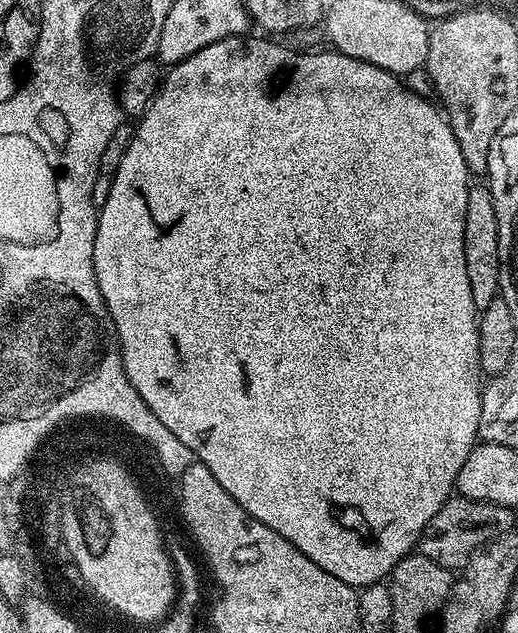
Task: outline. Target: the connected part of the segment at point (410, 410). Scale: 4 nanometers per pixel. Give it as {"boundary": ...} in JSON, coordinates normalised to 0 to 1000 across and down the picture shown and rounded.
{"boundary":[[[454,57],[454,58],[448,58],[448,60],[434,60],[434,62],[432,62],[432,63],[417,63],[417,70],[402,70],[402,76],[386,76],[386,82],[378,82],[378,84],[376,84],[376,85],[373,85],[373,87],[371,87],[371,88],[363,88],[363,95],[355,95],[355,96],[353,96],[353,98],[342,98],[342,100],[340,100],[340,103],[336,103],[336,104],[330,104],[330,106],[326,106],[326,111],[324,111],[324,115],[328,115],[328,118],[324,118],[324,120],[322,120],[322,123],[320,123],[320,118],[319,118],[319,122],[315,122],[315,123],[313,123],[313,125],[311,125],[311,130],[309,130],[309,134],[307,134],[307,139],[305,139],[305,147],[303,147],[303,148],[299,148],[299,150],[297,150],[297,156],[293,156],[293,158],[292,158],[292,161],[290,161],[290,167],[288,167],[288,169],[286,169],[286,172],[284,172],[284,174],[280,174],[280,177],[278,177],[278,179],[274,179],[274,183],[272,183],[272,186],[268,186],[268,188],[264,188],[264,193],[263,193],[263,197],[261,197],[261,199],[259,199],[259,201],[257,201],[257,218],[255,218],[255,221],[253,221],[253,224],[251,224],[251,226],[249,226],[249,227],[247,227],[247,231],[245,231],[245,239],[243,239],[243,240],[239,240],[239,246],[237,246],[237,251],[236,251],[236,253],[234,253],[234,254],[232,254],[232,259],[230,259],[230,264],[228,264],[228,265],[224,265],[224,269],[222,269],[222,272],[220,272],[220,276],[218,276],[218,280],[214,280],[214,281],[212,281],[212,283],[210,283],[210,288],[208,288],[208,291],[212,291],[212,302],[208,302],[208,303],[207,303],[207,306],[205,306],[205,314],[201,314],[201,316],[199,316],[199,319],[197,319],[197,314],[195,314],[195,319],[193,319],[193,330],[191,330],[191,332],[189,332],[189,359],[187,359],[187,360],[185,360],[185,379],[183,379],[183,381],[181,381],[181,397],[180,397],[180,398],[178,398],[178,417],[180,417],[180,419],[181,419],[181,428],[183,428],[183,430],[185,430],[185,449],[187,449],[187,450],[189,450],[189,453],[191,453],[191,455],[193,455],[193,468],[201,468],[201,480],[203,480],[203,482],[205,482],[205,485],[207,485],[207,487],[208,487],[208,493],[210,493],[210,494],[212,494],[212,504],[216,504],[216,507],[218,507],[218,509],[220,509],[220,521],[222,521],[222,524],[226,524],[226,526],[228,526],[228,547],[230,547],[230,548],[232,548],[232,551],[234,551],[234,553],[236,553],[236,575],[237,575],[237,588],[239,588],[239,589],[241,589],[241,591],[243,591],[243,592],[245,592],[245,594],[247,594],[247,600],[249,600],[249,602],[251,602],[251,605],[253,605],[253,607],[255,607],[255,613],[263,613],[263,619],[270,619],[270,632],[278,632],[278,638],[286,638],[286,645],[293,645],[293,651],[301,651],[301,664],[309,664],[309,670],[317,670],[317,676],[324,676],[324,682],[332,682],[332,689],[340,689],[340,695],[349,695],[349,698],[353,698],[353,700],[355,700],[355,701],[363,701],[363,708],[365,708],[365,709],[367,709],[367,712],[369,712],[369,714],[371,714],[371,716],[373,716],[373,717],[375,717],[375,722],[376,722],[376,725],[380,725],[380,728],[382,728],[382,730],[384,730],[384,731],[390,731],[390,733],[392,733],[392,735],[396,735],[396,736],[398,736],[398,738],[400,738],[400,739],[402,739],[402,746],[409,746],[409,747],[411,747],[411,749],[419,749],[419,750],[421,750],[421,757],[423,757],[423,758],[425,758],[425,765],[427,765],[427,768],[429,768],[429,769],[431,769],[431,771],[432,771],[432,777],[440,777],[440,779],[442,779],[442,780],[446,780],[446,782],[448,782],[448,784],[450,784],[450,787],[454,787],[454,788],[456,788],[456,790],[458,790],[458,793],[459,793],[459,795],[461,795],[461,796],[465,796],[465,799],[467,799],[467,801],[471,801],[471,804],[475,804],[475,806],[477,806],[477,807],[479,807],[479,810],[483,810],[483,812],[485,812],[485,814],[486,814],[486,815],[494,815],[494,821],[502,821],[502,823],[504,823],[504,825],[508,825],[508,826],[510,826],[510,828],[517,828],[517,834],[525,834],[525,836],[527,836],[527,837],[533,837],[533,839],[537,839],[537,840],[541,840],[541,844],[542,844],[542,845],[544,845],[544,847],[548,847],[548,853],[556,853],[556,855],[558,855],[558,856],[562,856],[562,859],[564,859],[564,861],[568,861],[568,863],[569,863],[569,864],[571,864],[571,867],[575,867],[575,869],[577,869],[577,870],[579,870],[579,872],[587,872],[587,878],[595,878],[595,885],[602,885],[602,891],[610,891],[610,893],[612,893],[612,894],[614,894],[614,896],[616,896],[616,897],[620,897],[620,899],[622,899],[622,900],[624,900],[624,902],[625,902],[625,904],[633,904],[633,905],[635,905],[635,907],[639,907],[639,908],[641,908],[641,910],[649,910],[649,916],[664,916],[664,923],[672,923],[672,924],[674,924],[674,926],[680,926],[680,927],[685,927],[685,929],[705,929],[705,927],[710,927],[710,926],[720,926],[720,924],[724,924],[724,921],[726,921],[726,918],[730,918],[730,907],[737,907],[737,899],[739,899],[739,897],[751,897],[751,896],[753,896],[753,894],[755,894],[755,893],[759,893],[759,894],[764,894],[764,891],[772,891],[772,885],[774,885],[774,883],[776,883],[776,882],[780,882],[780,880],[784,880],[784,877],[786,877],[786,875],[790,875],[790,874],[793,874],[793,870],[797,870],[797,869],[799,869],[799,867],[801,867],[801,864],[805,864],[805,859],[807,859],[807,850],[809,850],[809,848],[811,848],[811,845],[815,845],[815,842],[817,842],[817,840],[819,840],[819,834],[820,834],[820,833],[822,833],[822,829],[824,829],[824,828],[826,828],[826,821],[834,821],[834,815],[842,815],[842,809],[849,809],[849,803],[851,803],[851,799],[853,799],[853,798],[855,798],[855,796],[857,796],[857,795],[861,795],[861,793],[865,793],[865,791],[869,791],[869,788],[871,788],[871,785],[873,785],[873,782],[875,782],[875,780],[876,780],[876,779],[878,779],[878,774],[880,774],[880,763],[882,763],[882,758],[884,758],[884,747],[886,747],[886,746],[888,746],[888,739],[896,739],[896,727],[903,727],[903,720],[905,720],[905,719],[907,719],[907,717],[909,717],[909,714],[911,714],[911,712],[913,712],[913,711],[915,711],[915,706],[917,706],[917,703],[919,703],[919,700],[921,700],[921,698],[923,698],[923,697],[925,697],[925,689],[923,689],[923,678],[925,678],[925,676],[927,676],[927,645],[929,645],[929,643],[931,643],[931,613],[932,613],[932,608],[934,608],[934,592],[932,592],[932,589],[931,589],[931,577],[929,577],[929,575],[927,575],[927,543],[925,543],[925,542],[923,542],[923,506],[925,506],[925,501],[927,501],[927,493],[925,493],[925,491],[923,491],[923,490],[921,490],[921,488],[919,488],[919,485],[917,485],[917,483],[915,483],[915,476],[913,476],[913,474],[911,474],[911,453],[907,453],[907,450],[905,450],[905,449],[903,449],[903,423],[896,423],[896,341],[898,341],[898,340],[900,340],[900,330],[902,330],[902,329],[903,329],[903,303],[905,303],[905,302],[907,302],[907,297],[909,297],[909,292],[911,292],[911,276],[909,276],[909,273],[907,273],[907,269],[905,269],[905,267],[903,267],[903,265],[902,265],[902,262],[900,262],[900,261],[898,261],[898,259],[896,259],[896,240],[888,240],[888,227],[880,227],[880,215],[878,215],[878,213],[876,213],[876,210],[875,210],[875,209],[873,209],[873,202],[871,202],[871,201],[869,201],[869,194],[867,194],[867,193],[863,193],[863,191],[861,191],[861,183],[859,183],[859,179],[855,179],[855,175],[853,175],[853,174],[851,174],[851,172],[847,172],[847,169],[846,169],[846,167],[844,167],[844,166],[840,166],[840,163],[838,163],[838,161],[836,161],[836,160],[832,160],[832,161],[834,161],[834,163],[830,163],[830,161],[828,161],[828,158],[826,158],[826,156],[822,156],[822,155],[813,155],[813,152],[811,152],[811,150],[807,150],[807,148],[805,148],[805,145],[803,145],[803,144],[799,144],[799,142],[790,142],[790,139],[788,139],[788,137],[784,137],[784,136],[782,136],[782,133],[780,133],[780,131],[776,131],[776,130],[782,130],[782,128],[778,128],[778,125],[776,125],[776,123],[774,123],[774,122],[770,122],[770,118],[764,118],[764,117],[753,117],[753,115],[751,115],[751,114],[747,114],[747,112],[745,112],[745,111],[743,111],[743,109],[741,109],[741,107],[726,107],[726,106],[724,106],[724,104],[720,104],[720,103],[718,103],[718,101],[710,101],[710,100],[708,100],[708,98],[705,98],[705,96],[703,96],[703,95],[687,95],[687,93],[685,93],[685,92],[681,92],[681,90],[680,90],[680,88],[664,88],[664,87],[662,87],[662,85],[656,85],[656,84],[651,84],[651,82],[635,82],[635,84],[637,84],[637,85],[581,85],[581,82],[579,82],[579,81],[575,81],[575,79],[558,79],[558,76],[556,76],[556,74],[552,74],[552,73],[542,73],[542,70],[541,70],[541,68],[537,68],[537,66],[542,66],[542,65],[537,65],[537,63],[523,63],[523,62],[521,62],[521,60],[519,60],[519,58],[514,58],[514,57],[498,57],[498,58],[506,58],[506,60],[483,60],[483,58],[485,58],[485,57]]]}

